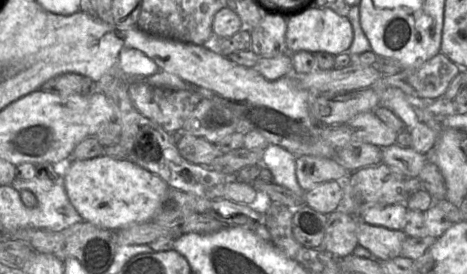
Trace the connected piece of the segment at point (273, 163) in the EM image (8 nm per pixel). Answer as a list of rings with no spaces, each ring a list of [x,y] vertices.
[[[269,143],[265,148],[262,163],[272,172],[274,183],[289,189],[300,198],[303,196],[305,191],[296,178],[296,155],[281,146]]]

